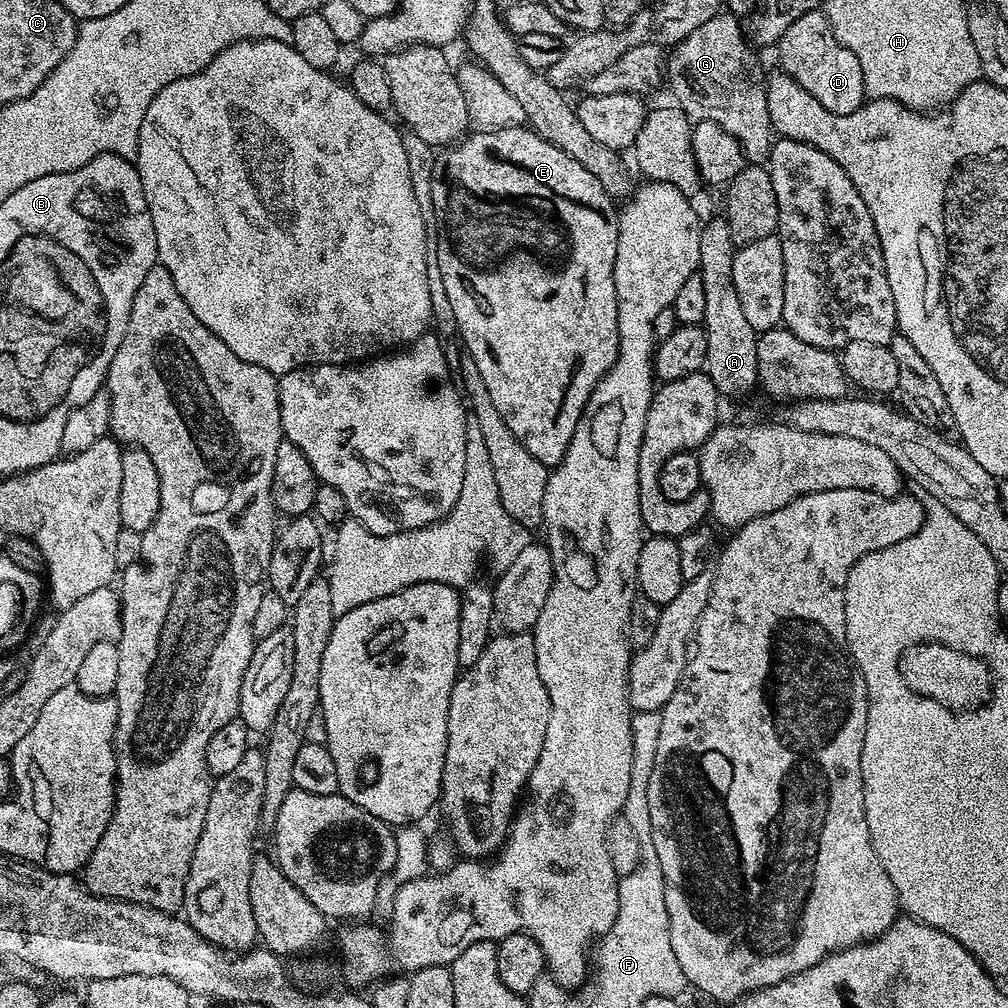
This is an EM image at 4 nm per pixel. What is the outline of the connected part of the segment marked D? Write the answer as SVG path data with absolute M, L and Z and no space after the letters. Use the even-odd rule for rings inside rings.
M823 10L807 12L795 20L786 34L782 34L778 51L782 71L794 78L802 90L814 94L814 98L826 106L829 114L849 116L855 108L865 103L862 66L858 66L858 58L854 58L854 54L850 54L850 50L838 42L828 15Z

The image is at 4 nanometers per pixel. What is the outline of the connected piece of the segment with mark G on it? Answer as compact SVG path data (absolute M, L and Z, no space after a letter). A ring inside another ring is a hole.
M717 14L710 22L698 26L698 30L671 49L666 60L666 84L680 99L678 107L689 120L718 122L722 130L744 145L745 161L763 165L774 143L766 72L760 69L757 53L740 23L731 14Z

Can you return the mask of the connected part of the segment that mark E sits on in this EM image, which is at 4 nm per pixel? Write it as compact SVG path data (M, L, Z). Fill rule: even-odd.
M527 126L476 130L441 152L444 153L441 156L439 153L432 162L432 197L434 218L438 226L434 245L435 271L436 268L440 271L440 284L444 287L448 308L464 339L463 351L468 352L478 365L478 374L482 374L482 382L490 394L490 402L494 402L494 410L502 414L502 422L506 422L510 434L514 434L514 438L518 438L518 442L526 446L526 450L530 450L538 462L551 470L562 462L586 402L596 389L596 383L606 375L610 366L614 366L618 358L618 290L614 288L614 262L618 254L620 233L617 205L606 194L606 190L602 190L602 182L598 182L598 178L594 178L586 166L574 162L570 154L558 150L558 146L542 139Z

